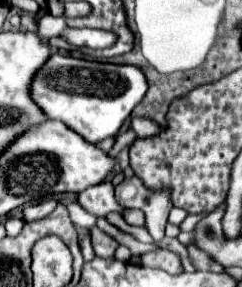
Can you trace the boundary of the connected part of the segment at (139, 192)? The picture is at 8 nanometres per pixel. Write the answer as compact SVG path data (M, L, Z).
M138 176L124 178L116 190L114 198L120 206L140 208L146 214L146 230L160 242L164 238L164 226L168 222L168 212L172 210L170 190L148 190Z

